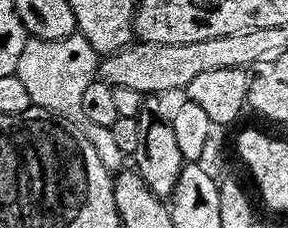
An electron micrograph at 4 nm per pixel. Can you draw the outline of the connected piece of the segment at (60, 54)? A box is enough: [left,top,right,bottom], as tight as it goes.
[16,33,122,169]

